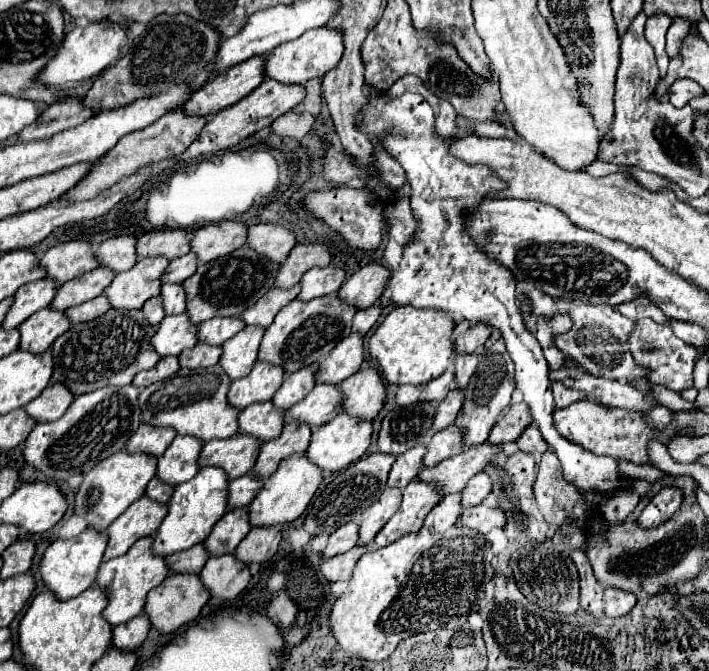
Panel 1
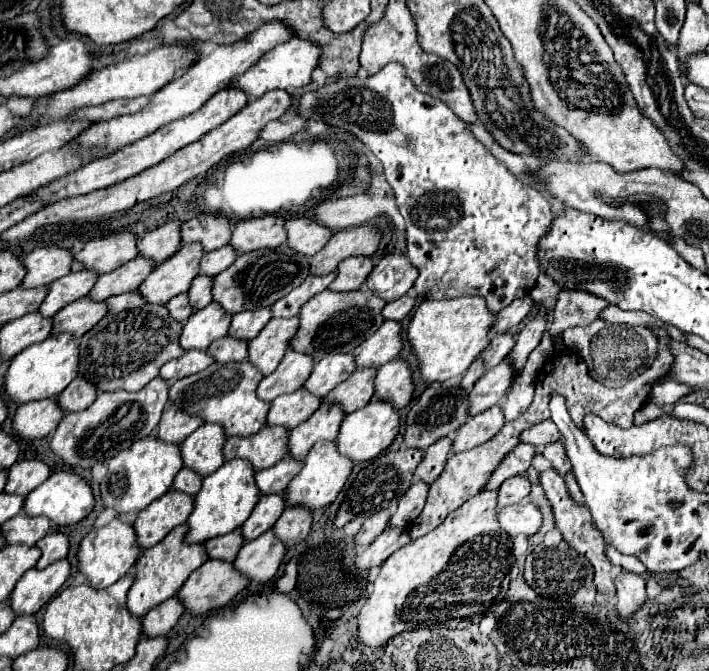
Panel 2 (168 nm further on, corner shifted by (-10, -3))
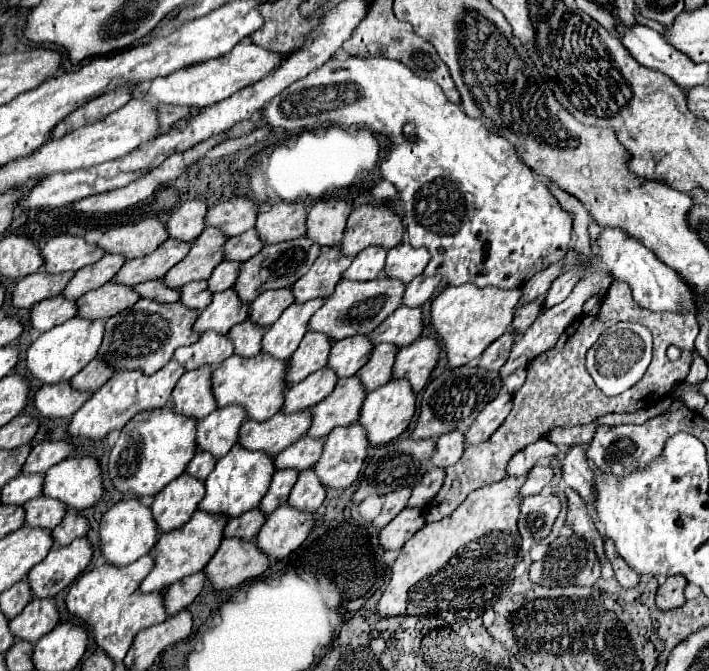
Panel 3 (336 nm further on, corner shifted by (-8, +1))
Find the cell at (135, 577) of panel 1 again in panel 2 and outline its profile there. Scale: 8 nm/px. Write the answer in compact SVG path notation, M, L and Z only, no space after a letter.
M185 524L179 528L173 528L159 544L143 550L139 560L133 564L133 568L131 568L133 584L127 594L127 608L133 616L143 618L151 608L155 608L163 600L171 598L173 594L177 594L179 588L183 586L183 582L189 578L189 574L207 560L203 546L183 544L183 532L187 532Z

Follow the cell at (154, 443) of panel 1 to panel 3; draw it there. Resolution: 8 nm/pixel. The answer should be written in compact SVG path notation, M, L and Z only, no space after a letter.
M205 364L203 368L189 370L181 376L177 388L173 390L173 408L179 414L201 420L217 408L217 400L213 396L211 386L211 374L211 366Z

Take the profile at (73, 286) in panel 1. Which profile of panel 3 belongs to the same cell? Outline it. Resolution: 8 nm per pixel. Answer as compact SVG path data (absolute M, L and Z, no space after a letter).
M169 238L155 252L151 252L143 258L137 258L137 260L127 260L125 266L121 268L121 272L117 272L117 276L113 280L133 286L133 284L163 278L177 262L181 262L189 254L189 248L191 248L189 242Z

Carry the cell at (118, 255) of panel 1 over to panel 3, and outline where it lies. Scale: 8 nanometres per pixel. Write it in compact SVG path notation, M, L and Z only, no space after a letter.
M189 200L185 202L169 220L167 230L171 238L193 242L205 228L205 214L207 204L203 200Z

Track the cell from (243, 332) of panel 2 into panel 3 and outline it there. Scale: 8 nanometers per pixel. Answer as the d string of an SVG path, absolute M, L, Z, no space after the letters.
M281 288L281 290L267 290L261 296L257 296L251 302L251 314L249 320L271 326L285 308L289 308L295 302L291 288Z

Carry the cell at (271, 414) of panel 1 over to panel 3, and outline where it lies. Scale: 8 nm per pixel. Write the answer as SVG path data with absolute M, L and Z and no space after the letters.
M321 368L307 376L303 382L293 384L285 394L283 412L297 412L319 404L327 398L337 384L337 374L331 368Z

